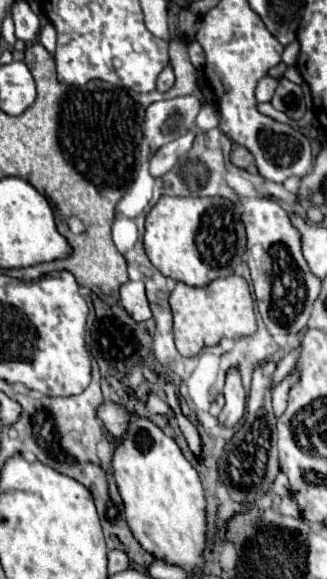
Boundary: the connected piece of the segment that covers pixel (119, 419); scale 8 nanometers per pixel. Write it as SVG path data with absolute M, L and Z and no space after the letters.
M103 403L99 407L99 417L105 421L105 427L109 429L109 433L113 435L115 441L119 441L119 437L123 435L125 427L127 427L127 411L119 405L113 403Z

